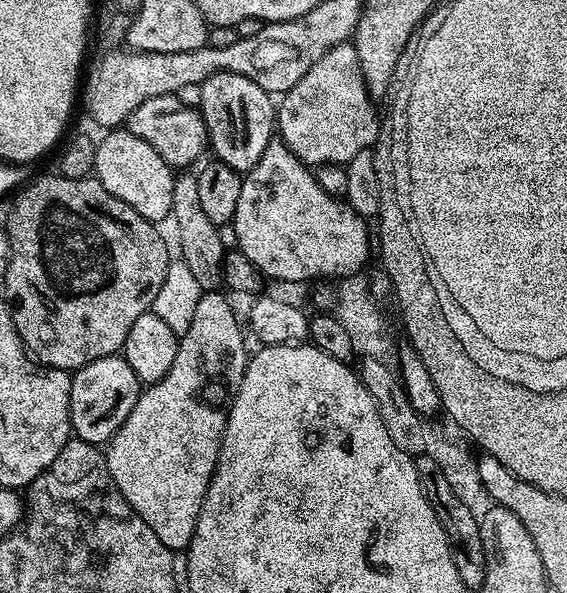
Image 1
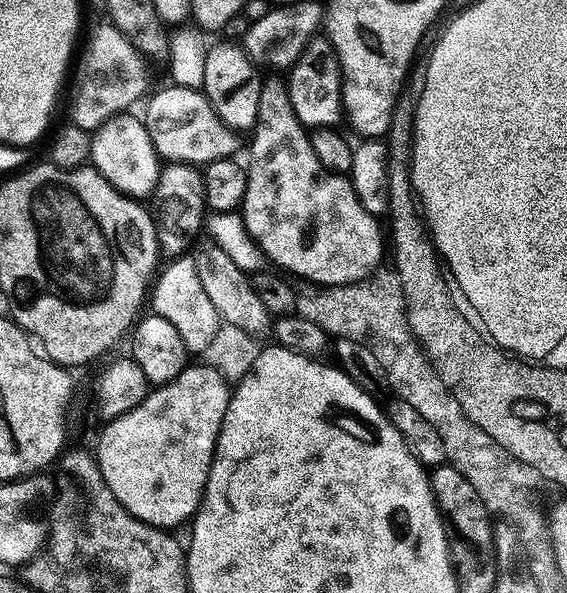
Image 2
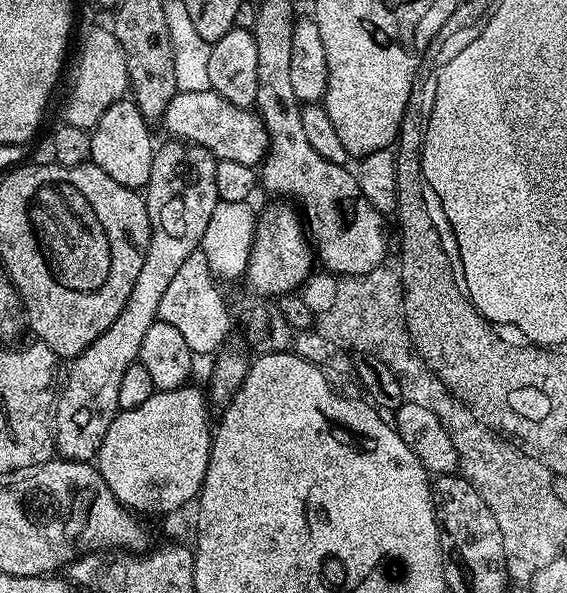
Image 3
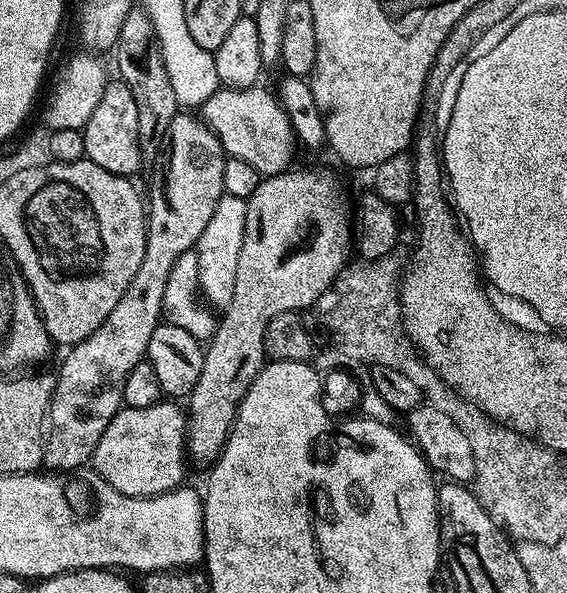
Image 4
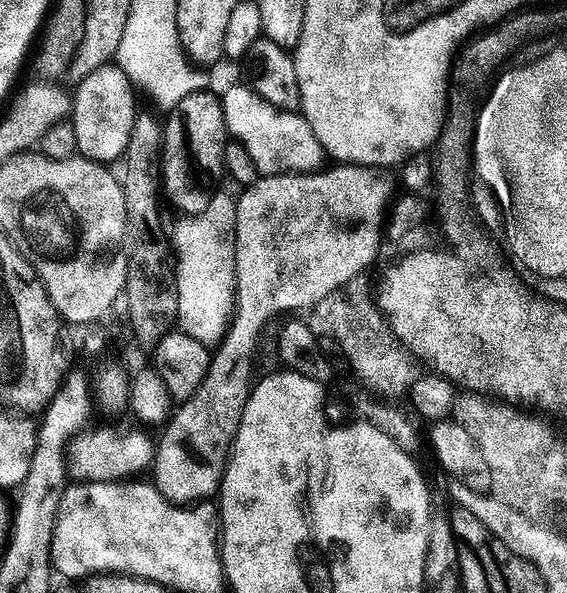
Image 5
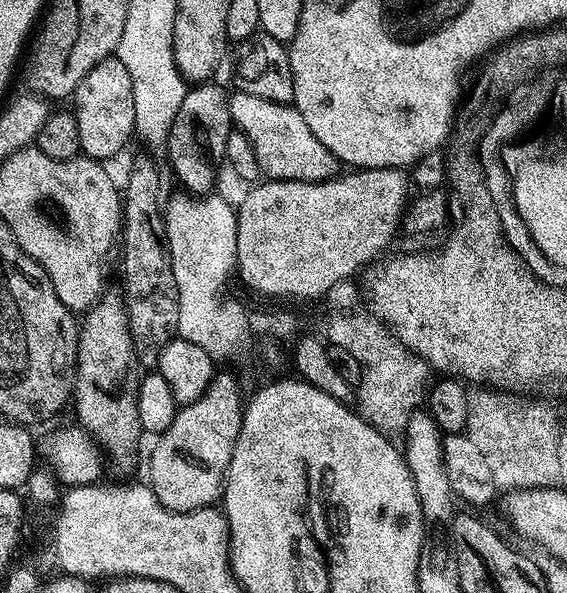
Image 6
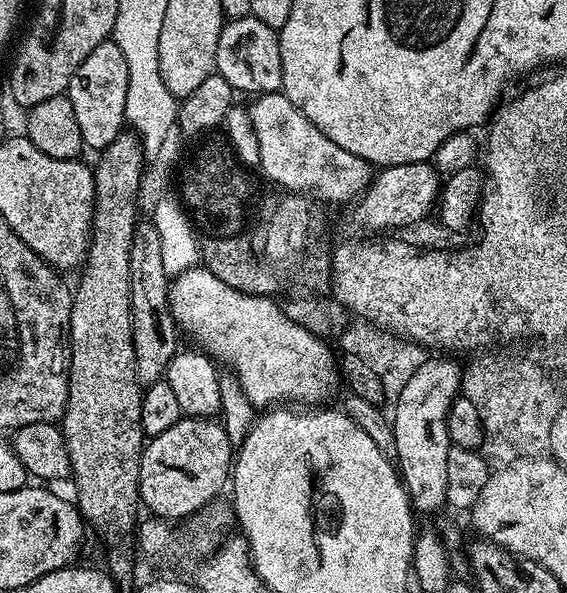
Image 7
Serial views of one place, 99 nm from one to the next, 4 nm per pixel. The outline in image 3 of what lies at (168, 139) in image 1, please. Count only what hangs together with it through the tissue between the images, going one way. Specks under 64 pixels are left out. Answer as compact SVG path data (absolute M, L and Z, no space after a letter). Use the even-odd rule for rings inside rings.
M181 92L170 106L164 108L162 117L164 128L172 136L188 144L197 144L210 150L217 160L242 162L253 166L259 165L268 155L268 131L260 121L259 115L252 108L239 108L217 92Z

